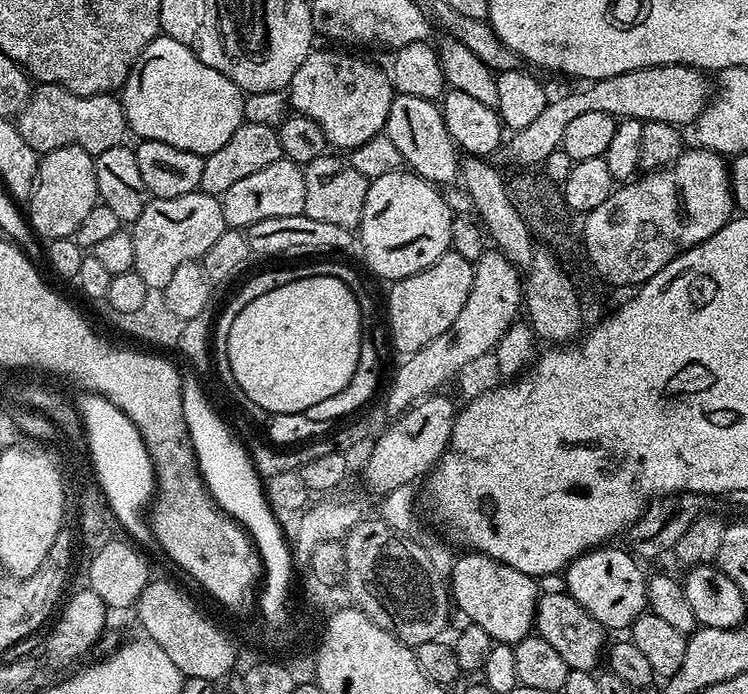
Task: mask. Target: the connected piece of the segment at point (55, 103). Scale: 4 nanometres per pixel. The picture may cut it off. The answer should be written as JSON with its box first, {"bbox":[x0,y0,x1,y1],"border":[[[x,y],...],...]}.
{"bbox":[14,84,129,158],"border":[[[59,84],[35,85],[36,89],[27,93],[14,116],[18,134],[26,138],[26,143],[38,154],[52,152],[73,144],[86,150],[95,158],[110,146],[125,143],[129,131],[128,119],[124,116],[124,105],[112,94],[79,96],[68,92]]]}

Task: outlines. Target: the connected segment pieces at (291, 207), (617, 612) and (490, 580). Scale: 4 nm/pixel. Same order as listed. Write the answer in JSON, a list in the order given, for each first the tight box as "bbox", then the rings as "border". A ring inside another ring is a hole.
[{"bbox":[219,158,306,230],"border":[[[287,158],[270,162],[270,166],[234,182],[234,186],[230,186],[230,190],[226,190],[223,196],[219,197],[219,201],[224,223],[232,230],[246,230],[251,224],[257,224],[266,218],[303,216],[306,206],[304,169]]]},{"bbox":[562,546,648,629],"border":[[[601,546],[583,556],[572,561],[563,573],[562,579],[565,580],[568,595],[573,596],[586,611],[603,624],[605,629],[624,628],[631,629],[632,623],[640,616],[643,616],[648,607],[648,581],[646,572],[643,572],[636,563],[637,557],[631,551],[623,552],[616,546]]]},{"bbox":[450,550,537,645],"border":[[[468,550],[465,553],[455,557],[450,577],[450,596],[455,607],[457,604],[471,623],[486,630],[493,642],[516,645],[533,631],[536,622],[537,581],[522,574],[522,570],[514,570],[514,566],[506,566],[481,552]]]}]

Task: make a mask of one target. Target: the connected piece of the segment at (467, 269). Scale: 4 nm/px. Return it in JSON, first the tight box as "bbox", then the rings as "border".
{"bbox":[388,251,473,354],"border":[[[449,251],[438,262],[418,274],[395,281],[388,292],[388,328],[392,331],[392,344],[400,354],[411,354],[422,350],[438,334],[446,334],[452,328],[454,318],[462,306],[466,306],[466,294],[472,285],[473,261],[462,258],[462,254]]]}

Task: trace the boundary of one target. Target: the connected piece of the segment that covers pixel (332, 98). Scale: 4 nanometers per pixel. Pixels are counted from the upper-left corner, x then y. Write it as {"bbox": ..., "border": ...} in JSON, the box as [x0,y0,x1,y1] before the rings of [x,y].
{"bbox":[286,50,393,150],"border":[[[314,50],[298,66],[294,78],[286,89],[286,99],[293,113],[318,122],[324,131],[324,139],[336,148],[351,150],[360,148],[362,142],[370,142],[370,138],[381,135],[390,114],[390,102],[393,98],[392,77],[376,64],[363,60],[360,56],[351,56],[348,52],[320,52]]]}

